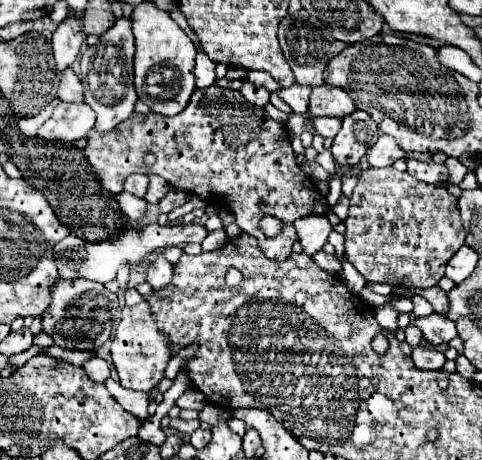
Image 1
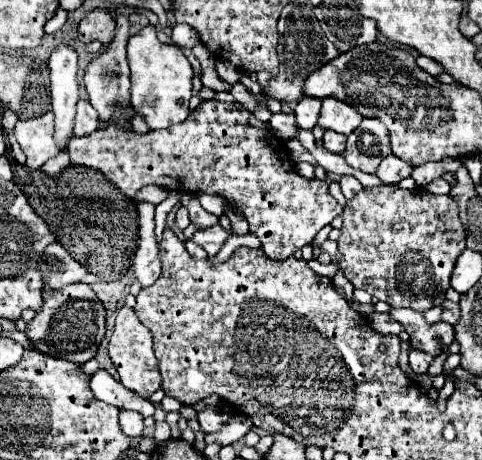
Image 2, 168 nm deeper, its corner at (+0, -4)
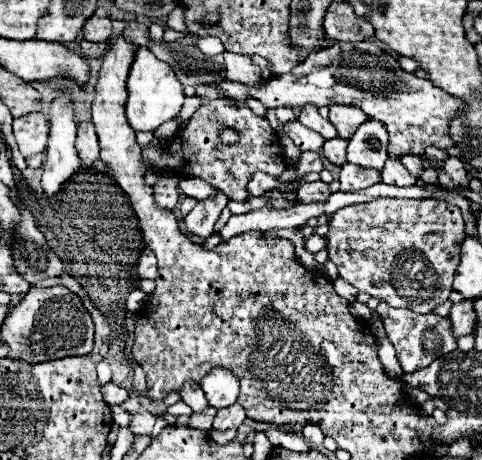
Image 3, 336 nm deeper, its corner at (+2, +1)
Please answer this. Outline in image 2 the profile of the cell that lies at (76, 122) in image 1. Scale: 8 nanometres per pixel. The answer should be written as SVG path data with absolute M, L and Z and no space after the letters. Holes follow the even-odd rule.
M45 113L35 119L19 121L15 125L15 137L21 149L27 155L27 165L31 169L39 169L47 159L53 159L59 153L59 145L55 145L55 127L51 113Z

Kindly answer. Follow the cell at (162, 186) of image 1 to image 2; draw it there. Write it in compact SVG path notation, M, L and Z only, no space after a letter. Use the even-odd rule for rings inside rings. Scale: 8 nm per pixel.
M145 201L136 202L139 216L139 247L133 259L133 271L143 287L153 285L161 277L161 261L155 239L155 207Z

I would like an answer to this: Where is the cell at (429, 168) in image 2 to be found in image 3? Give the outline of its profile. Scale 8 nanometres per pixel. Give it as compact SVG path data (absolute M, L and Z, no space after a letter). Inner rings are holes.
M409 152L409 156L401 156L401 164L413 174L419 176L423 172L423 158L421 156L413 156L413 152Z

